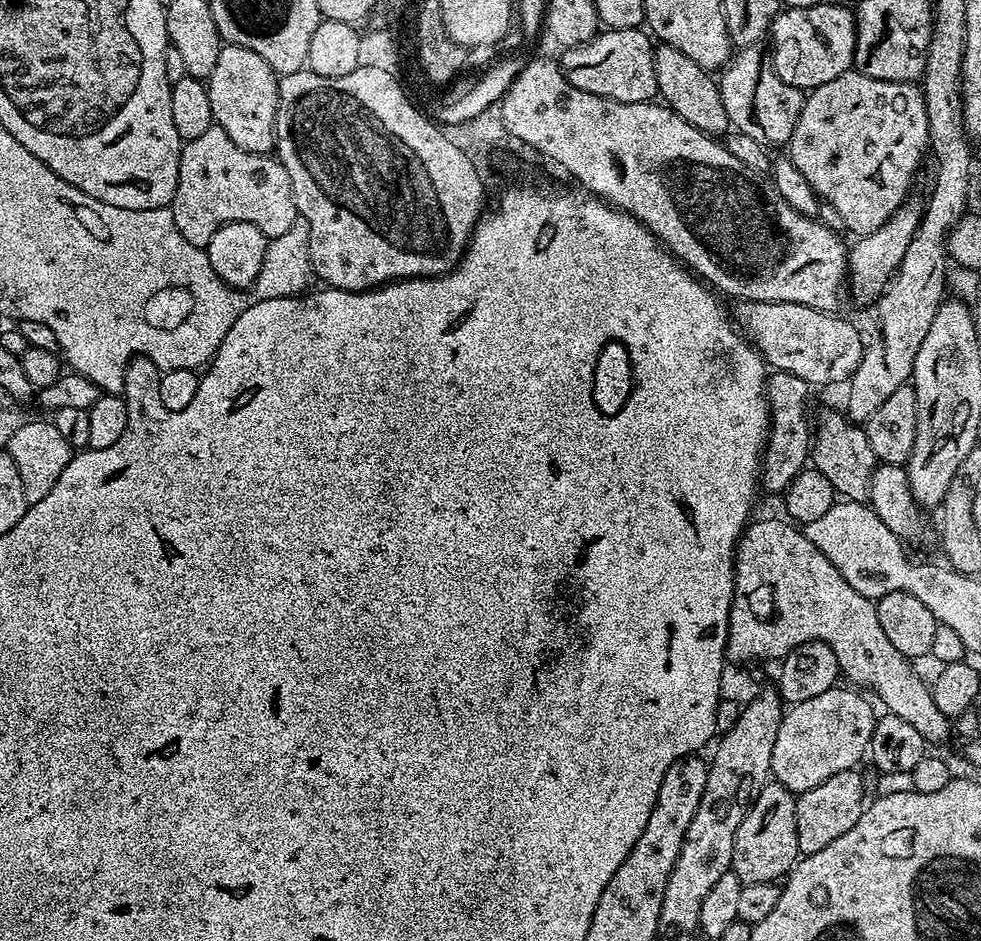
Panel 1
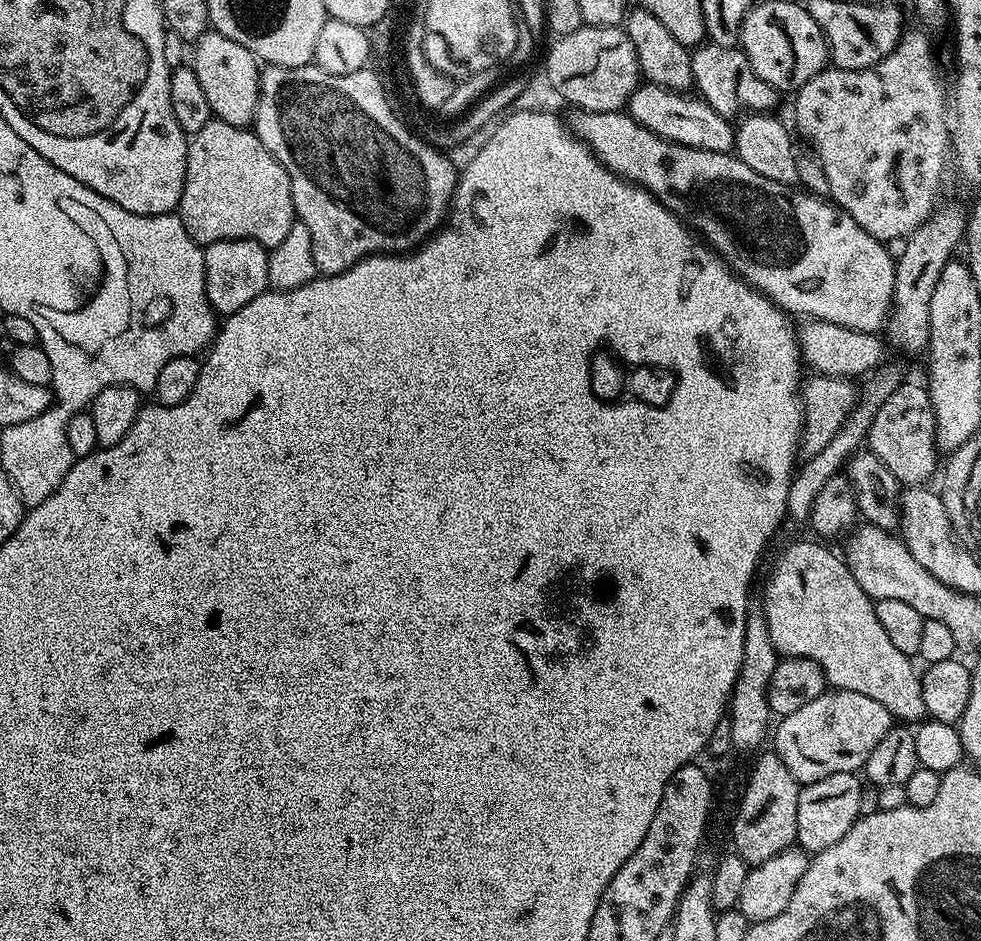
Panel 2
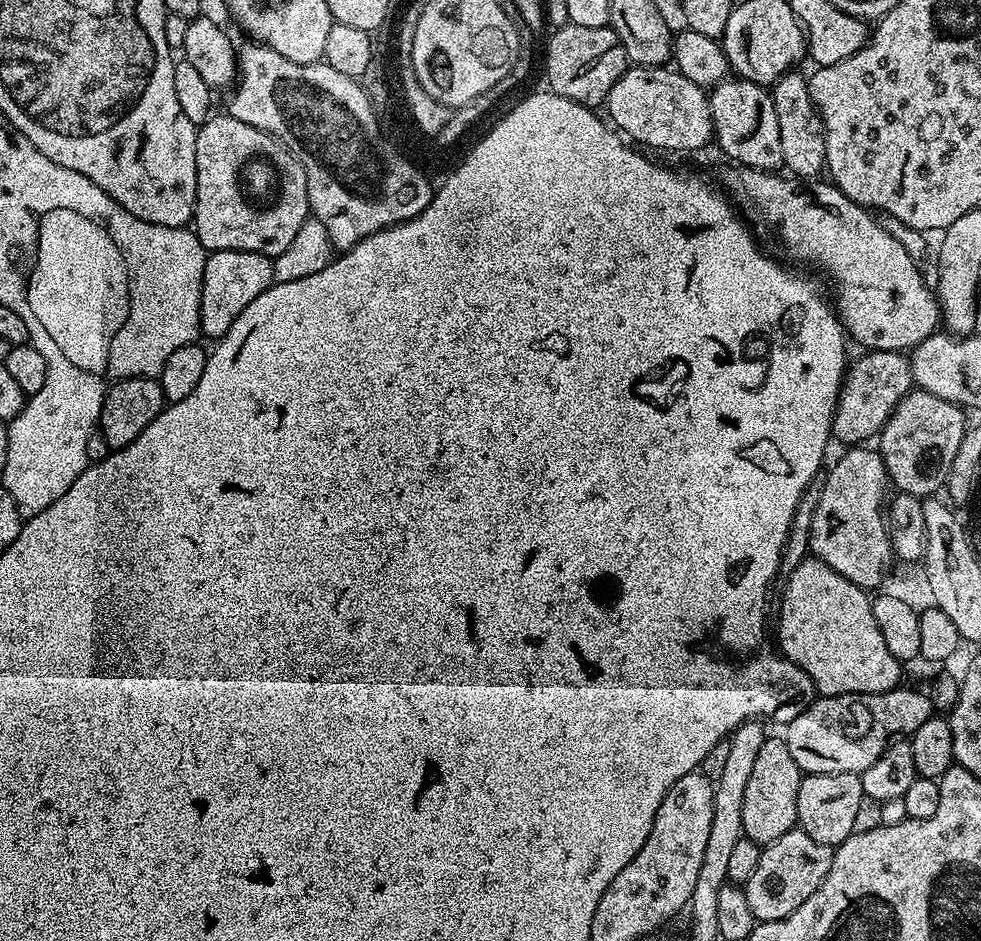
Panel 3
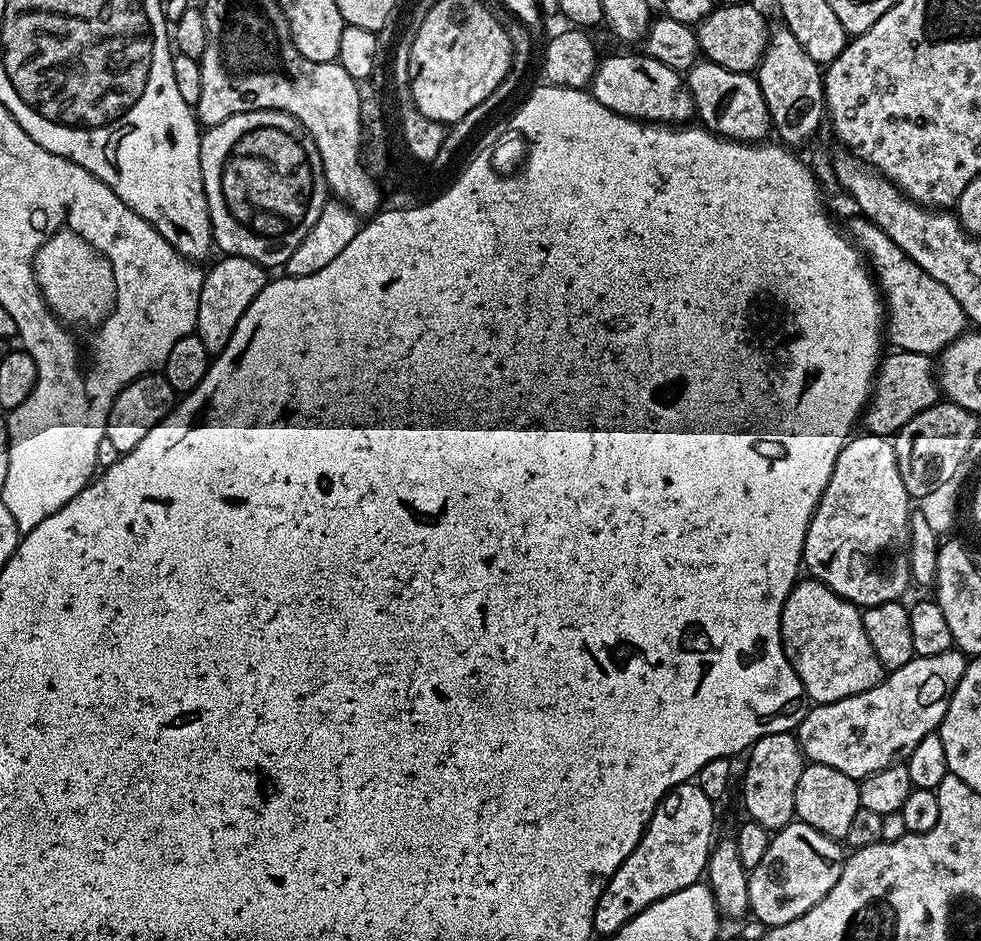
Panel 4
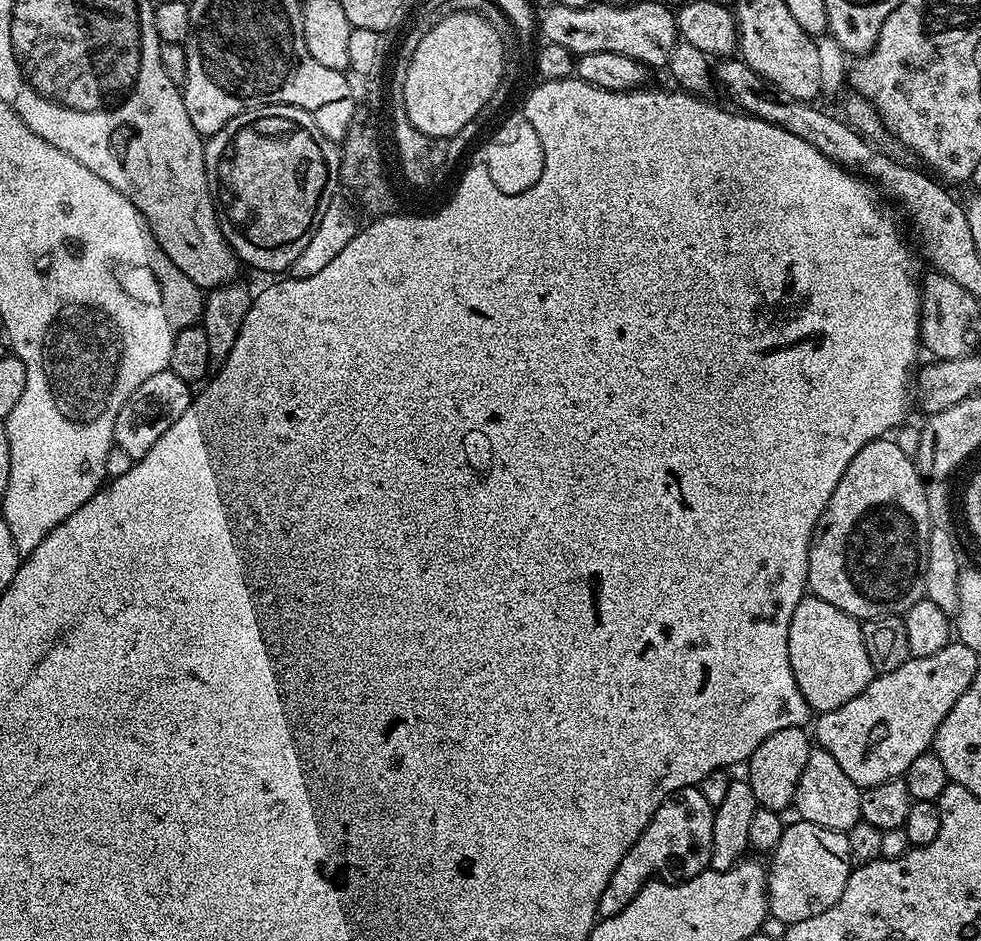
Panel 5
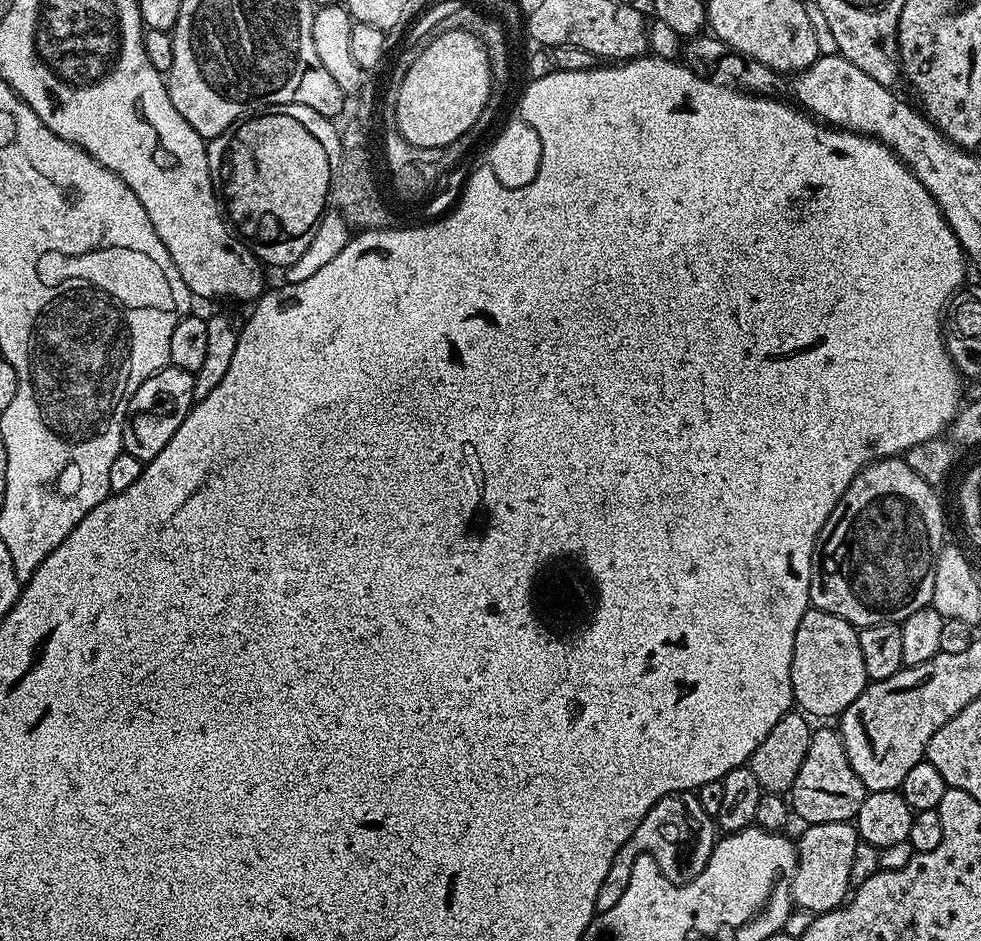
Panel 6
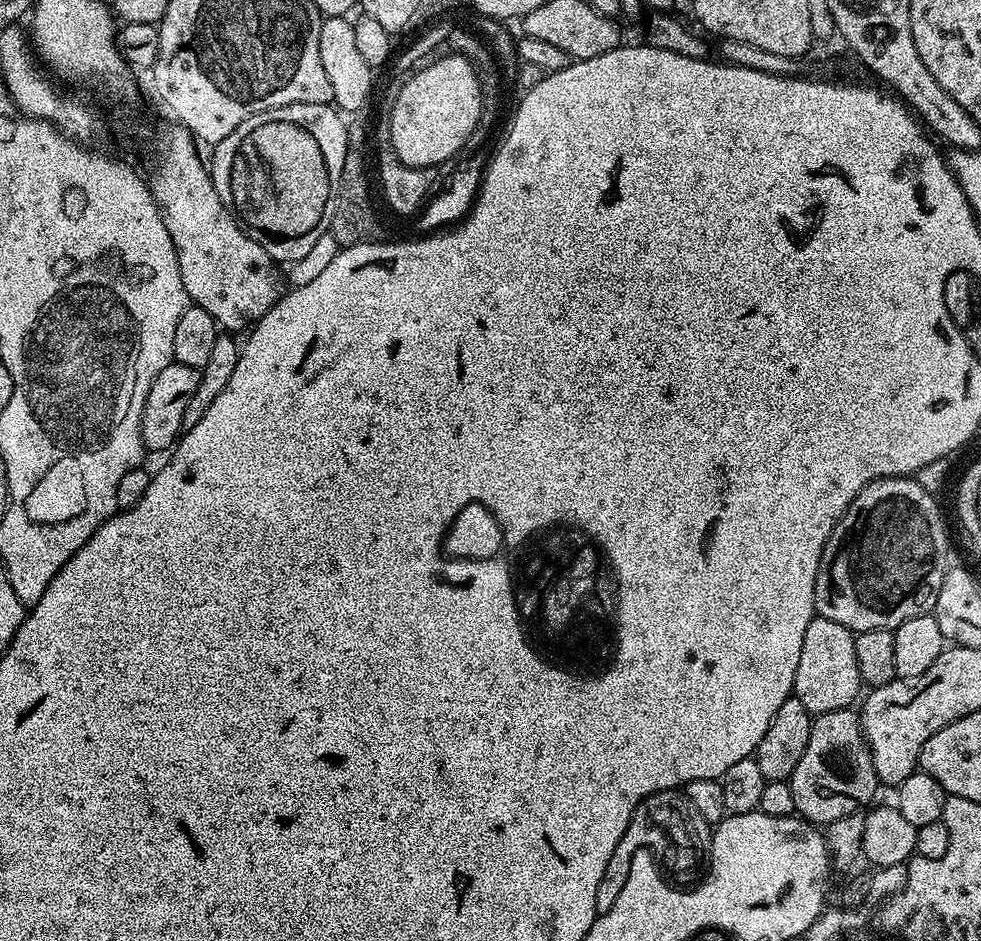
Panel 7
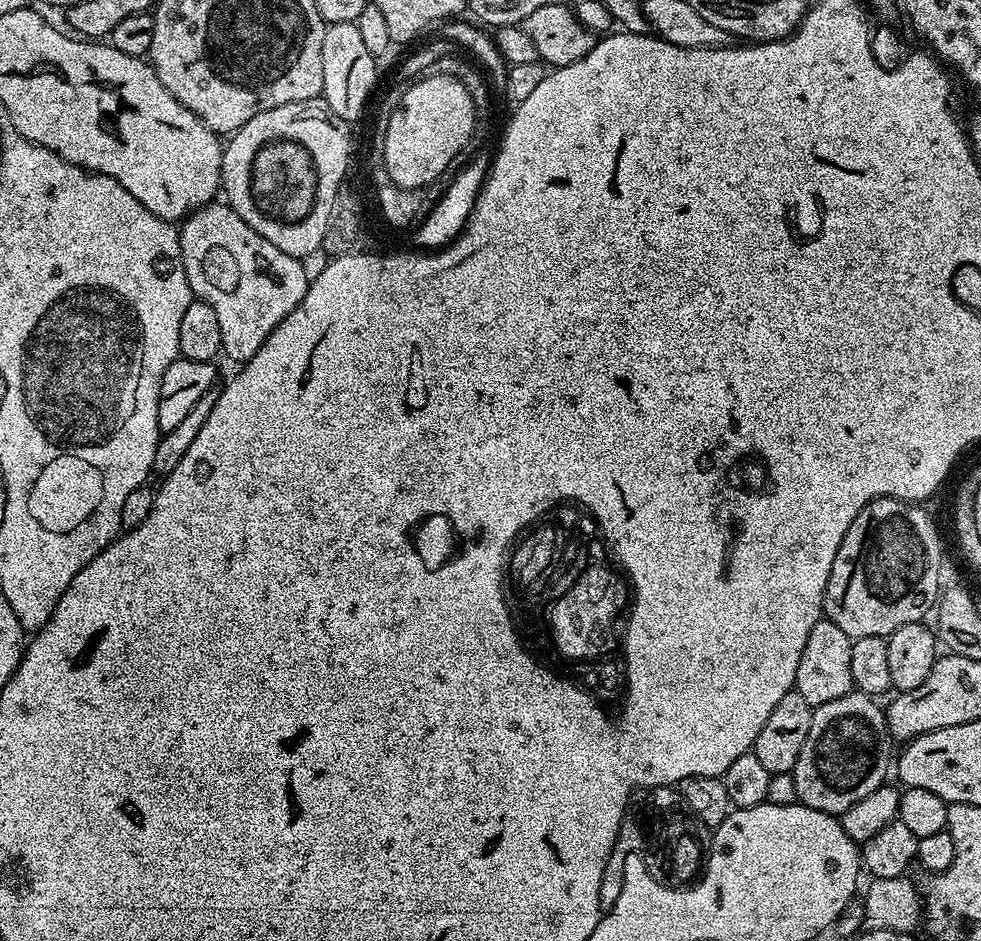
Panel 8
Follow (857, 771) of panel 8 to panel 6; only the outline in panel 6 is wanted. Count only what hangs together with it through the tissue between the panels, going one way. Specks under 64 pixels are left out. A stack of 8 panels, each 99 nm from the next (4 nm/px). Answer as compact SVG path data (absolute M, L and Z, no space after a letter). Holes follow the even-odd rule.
M835 727L819 728L812 733L812 741L806 750L806 758L802 758L802 767L798 770L798 778L794 778L794 786L790 789L790 807L797 817L804 819L805 825L825 824L826 822L855 821L859 808L866 795L862 778L854 774L854 766L850 766L850 758L846 758L846 746L842 742L839 731Z

